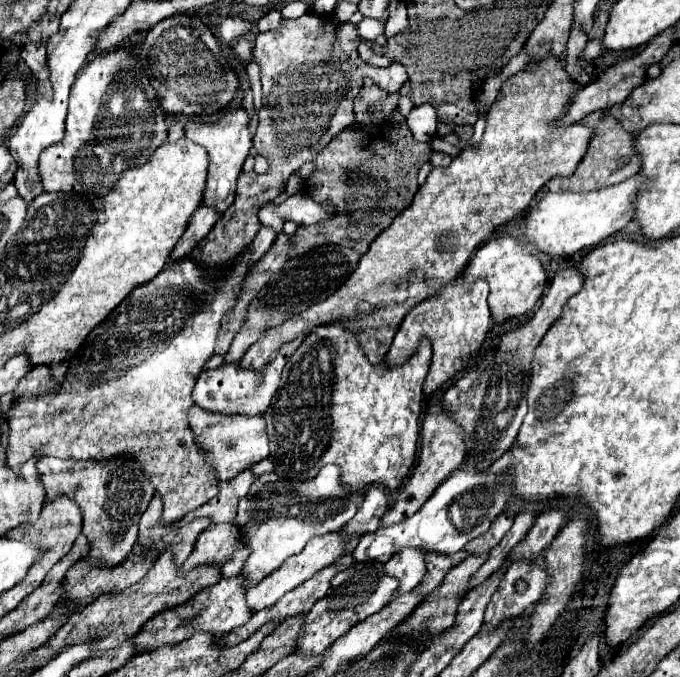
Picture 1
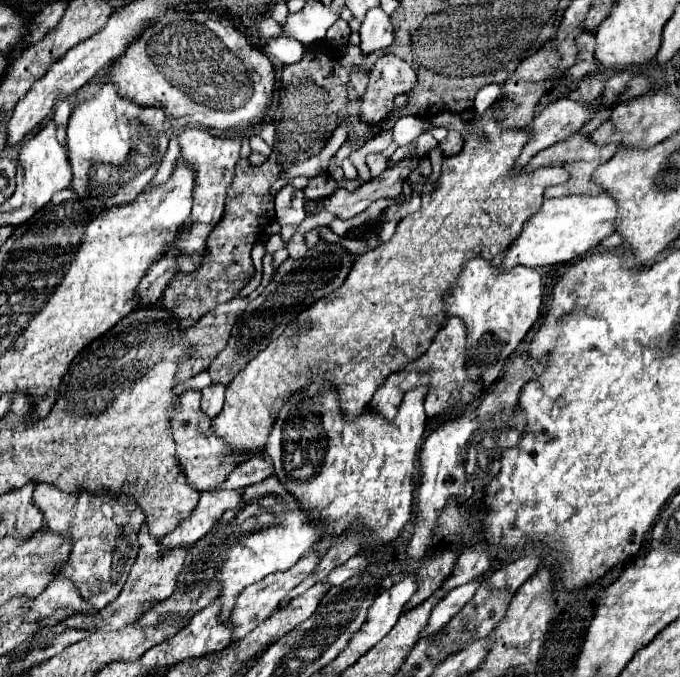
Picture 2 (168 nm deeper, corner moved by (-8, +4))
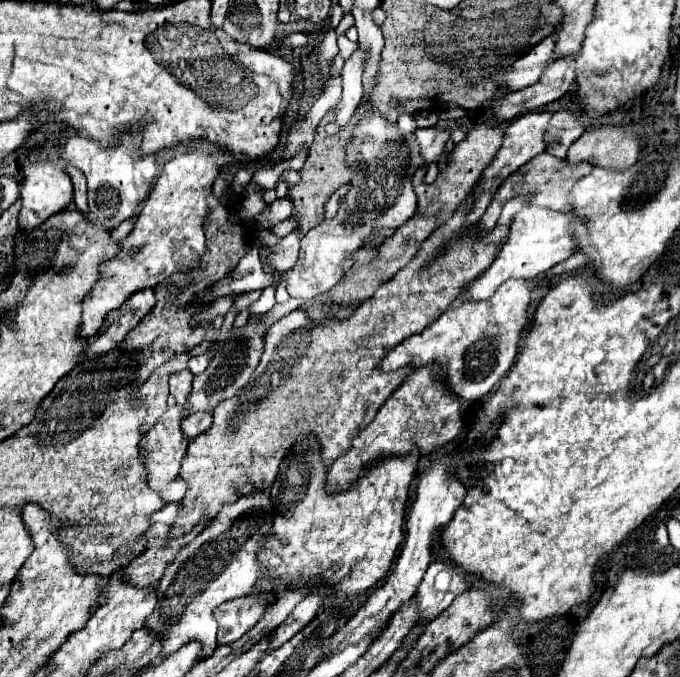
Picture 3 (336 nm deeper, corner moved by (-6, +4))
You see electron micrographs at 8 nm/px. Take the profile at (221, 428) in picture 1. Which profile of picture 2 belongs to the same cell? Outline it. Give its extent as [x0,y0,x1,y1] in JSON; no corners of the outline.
[172,389,264,491]

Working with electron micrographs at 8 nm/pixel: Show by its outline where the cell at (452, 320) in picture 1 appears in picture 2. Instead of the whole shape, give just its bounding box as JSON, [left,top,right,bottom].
[370,317,482,419]

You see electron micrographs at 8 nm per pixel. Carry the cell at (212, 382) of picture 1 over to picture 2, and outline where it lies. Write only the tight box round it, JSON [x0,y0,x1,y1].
[202,383,226,419]

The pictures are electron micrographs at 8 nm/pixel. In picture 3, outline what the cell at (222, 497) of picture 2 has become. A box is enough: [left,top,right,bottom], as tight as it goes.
[122,523,204,587]

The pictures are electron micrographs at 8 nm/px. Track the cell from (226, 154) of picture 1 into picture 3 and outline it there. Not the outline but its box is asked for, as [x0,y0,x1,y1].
[78,151,218,339]

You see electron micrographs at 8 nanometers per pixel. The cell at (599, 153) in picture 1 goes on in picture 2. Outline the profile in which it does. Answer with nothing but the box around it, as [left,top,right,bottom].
[526,131,620,195]

